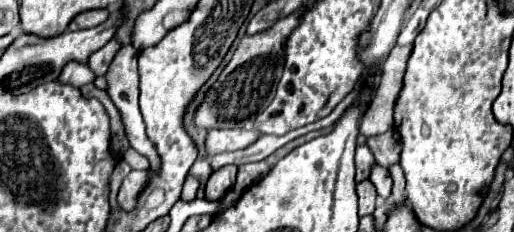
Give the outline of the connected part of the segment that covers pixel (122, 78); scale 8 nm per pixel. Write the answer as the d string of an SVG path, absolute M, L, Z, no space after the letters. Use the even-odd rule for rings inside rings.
M124 45L124 47L116 53L116 59L110 63L110 69L108 69L108 73L106 73L108 95L110 95L112 103L116 105L116 109L120 111L122 125L124 125L124 133L126 133L126 139L128 139L130 147L136 149L138 153L142 153L144 157L148 157L148 161L150 161L150 171L152 171L152 173L158 173L158 171L160 171L160 157L158 157L156 147L152 145L152 141L150 141L148 135L146 135L146 127L144 127L144 121L142 121L142 115L140 115L139 74L136 59L138 59L138 51L136 51L132 45Z

